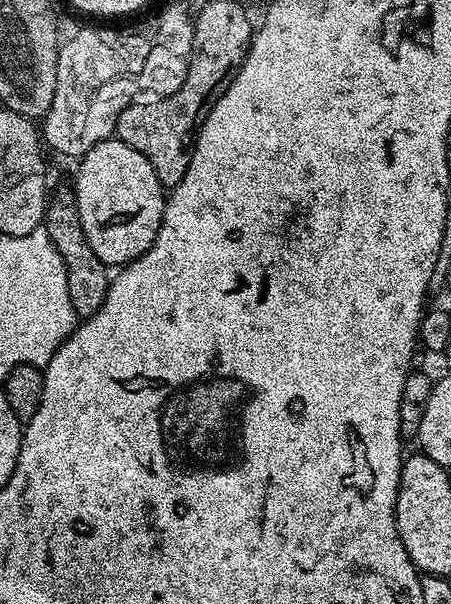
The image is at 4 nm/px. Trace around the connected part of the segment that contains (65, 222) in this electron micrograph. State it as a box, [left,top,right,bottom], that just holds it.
[42,187,110,317]

